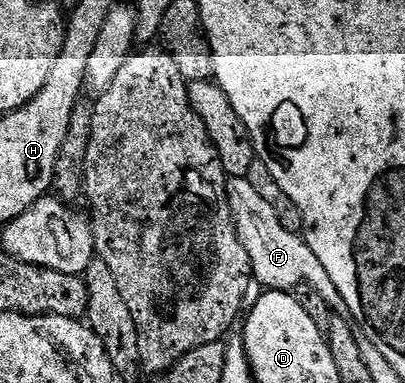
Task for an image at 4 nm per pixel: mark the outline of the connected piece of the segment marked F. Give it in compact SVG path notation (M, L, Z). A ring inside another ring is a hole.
M246 175L227 180L226 197L230 201L230 213L234 216L240 243L244 243L244 251L248 251L253 280L259 286L270 291L292 291L298 285L308 284L320 291L320 295L324 295L331 310L345 310L344 299L340 291L336 291L336 283L328 279L324 263L316 259L312 247L308 247L308 243L298 233L288 231L280 225L276 206L252 187Z

